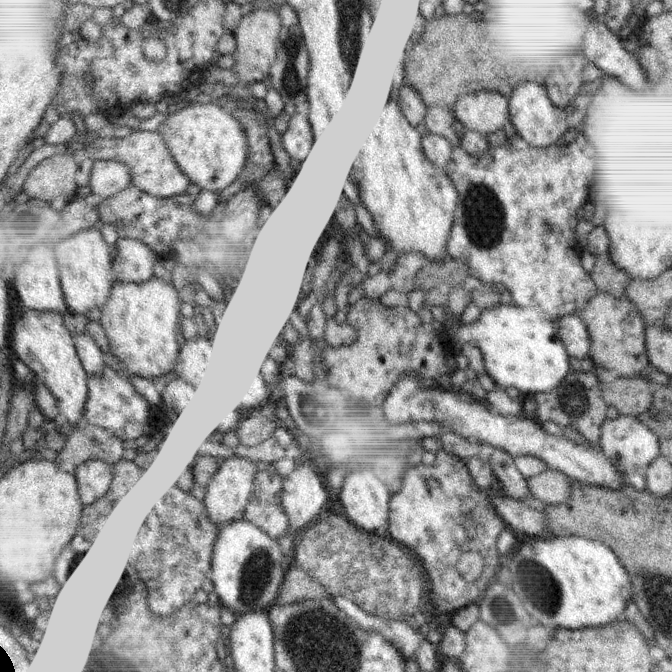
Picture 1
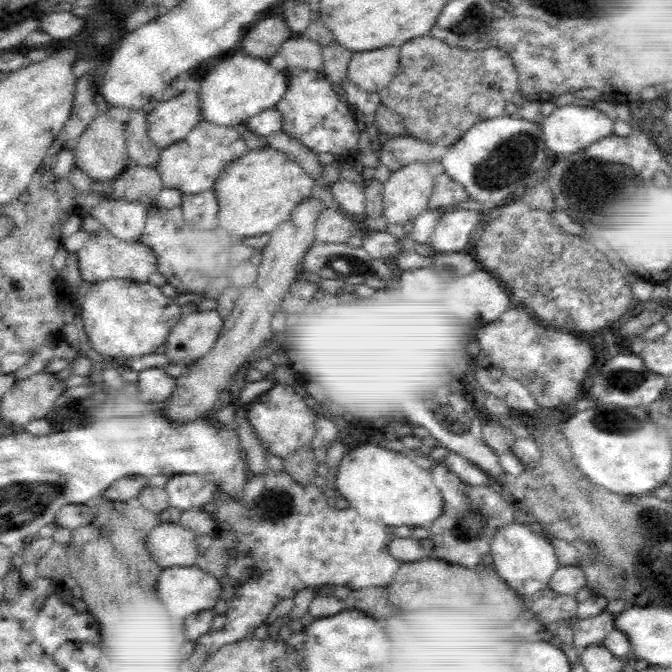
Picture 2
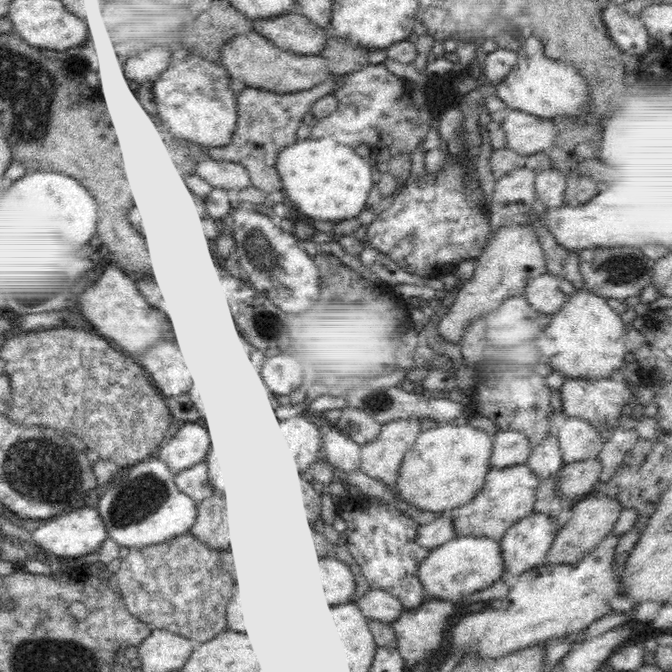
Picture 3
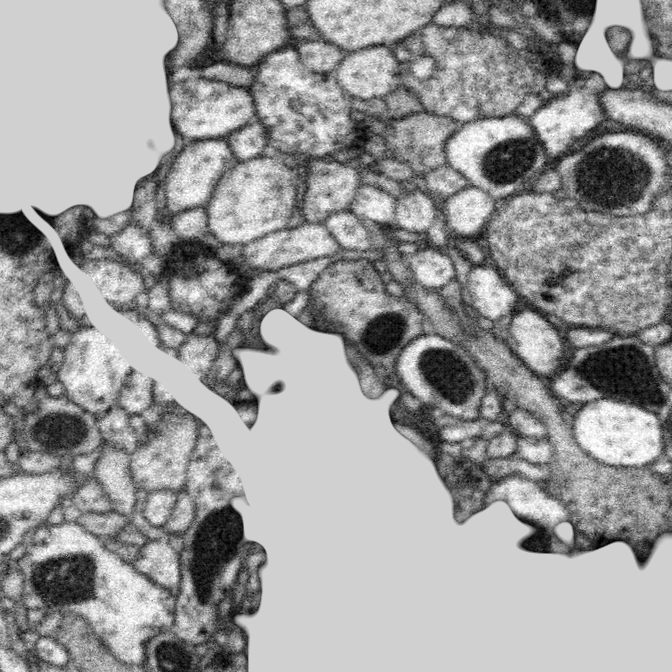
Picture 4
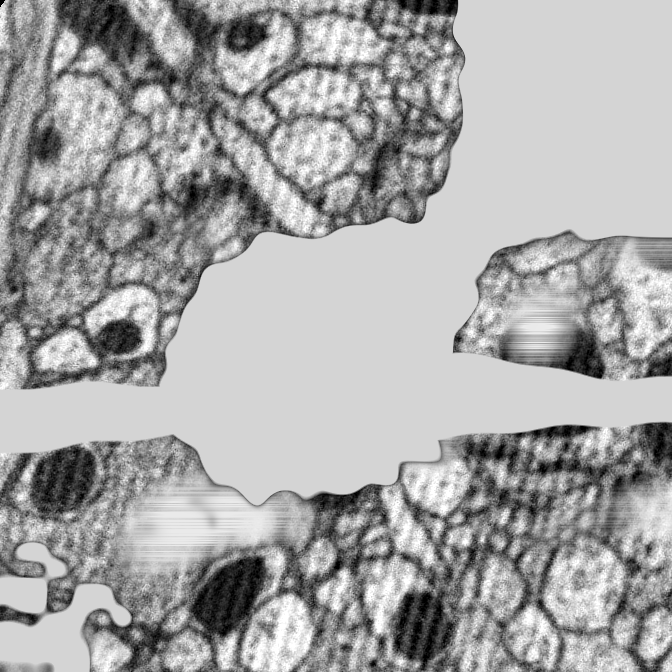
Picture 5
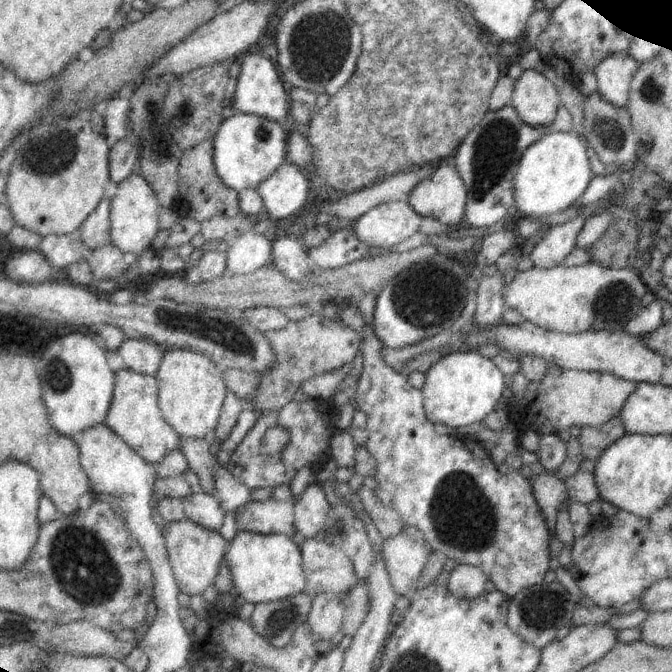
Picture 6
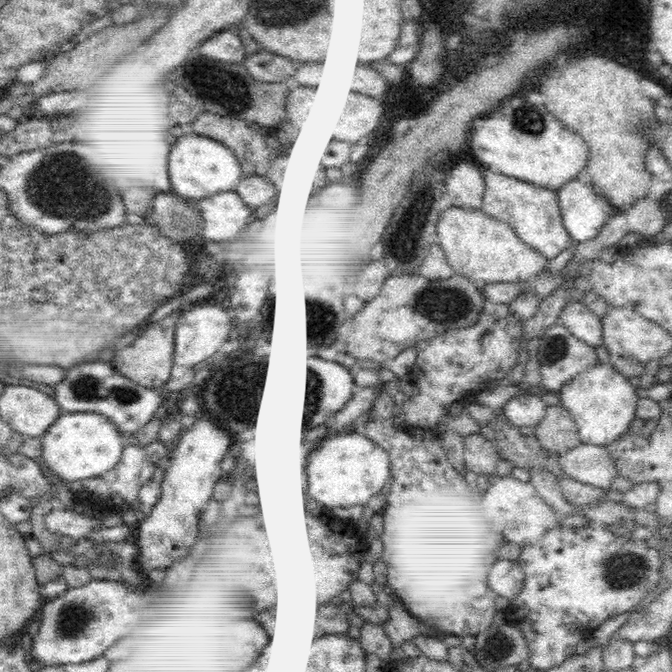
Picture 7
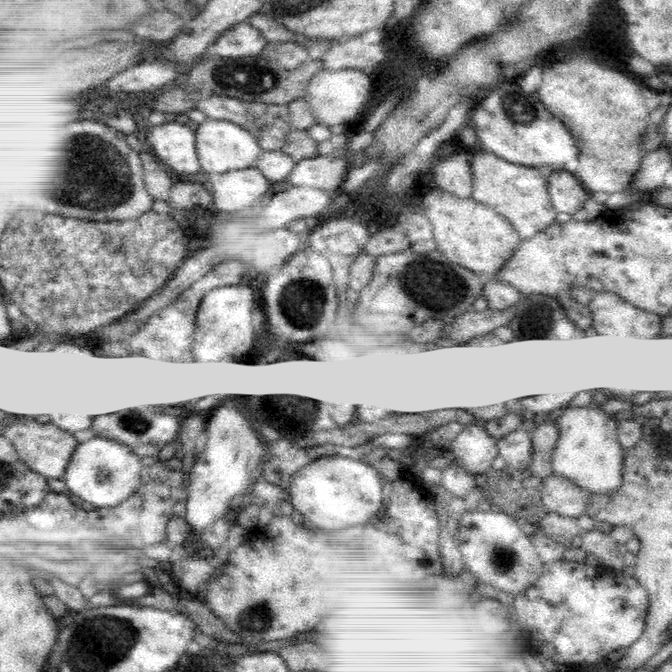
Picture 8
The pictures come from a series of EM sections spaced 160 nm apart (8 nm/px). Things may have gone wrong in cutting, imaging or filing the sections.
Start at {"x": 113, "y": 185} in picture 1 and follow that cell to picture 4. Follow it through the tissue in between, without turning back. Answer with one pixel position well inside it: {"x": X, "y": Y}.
{"x": 134, "y": 244}

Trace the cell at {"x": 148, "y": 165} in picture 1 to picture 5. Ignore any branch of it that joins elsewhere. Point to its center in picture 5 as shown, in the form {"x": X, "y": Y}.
{"x": 453, "y": 83}

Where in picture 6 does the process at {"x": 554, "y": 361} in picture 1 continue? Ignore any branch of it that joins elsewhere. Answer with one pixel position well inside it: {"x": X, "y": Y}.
{"x": 463, "y": 388}

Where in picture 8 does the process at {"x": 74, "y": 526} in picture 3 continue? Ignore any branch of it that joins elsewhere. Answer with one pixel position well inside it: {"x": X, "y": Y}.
{"x": 173, "y": 144}

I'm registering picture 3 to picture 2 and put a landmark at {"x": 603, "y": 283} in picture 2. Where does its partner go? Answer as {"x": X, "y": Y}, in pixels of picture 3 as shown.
{"x": 41, "y": 380}

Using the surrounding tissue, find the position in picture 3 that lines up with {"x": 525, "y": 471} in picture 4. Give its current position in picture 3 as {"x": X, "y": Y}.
{"x": 207, "y": 163}

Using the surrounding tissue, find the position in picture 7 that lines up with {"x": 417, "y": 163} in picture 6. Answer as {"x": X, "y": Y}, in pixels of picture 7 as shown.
{"x": 130, "y": 325}

